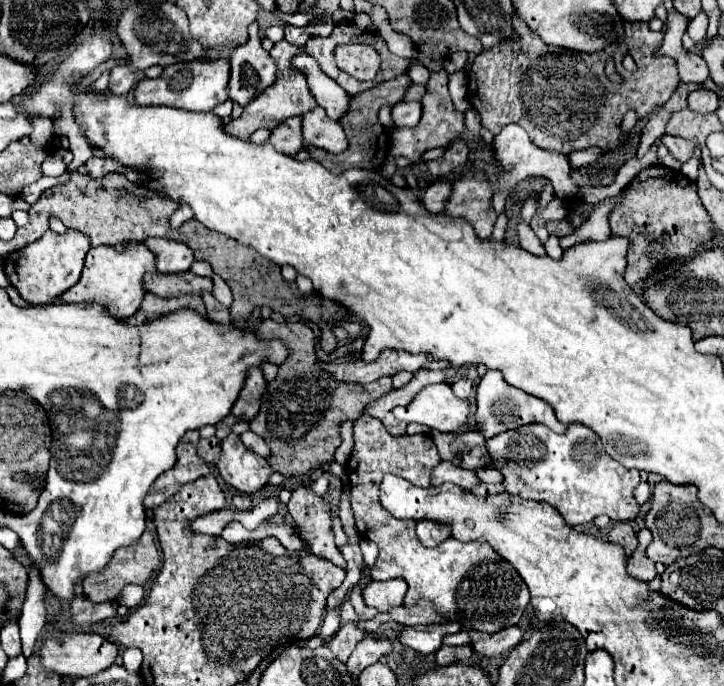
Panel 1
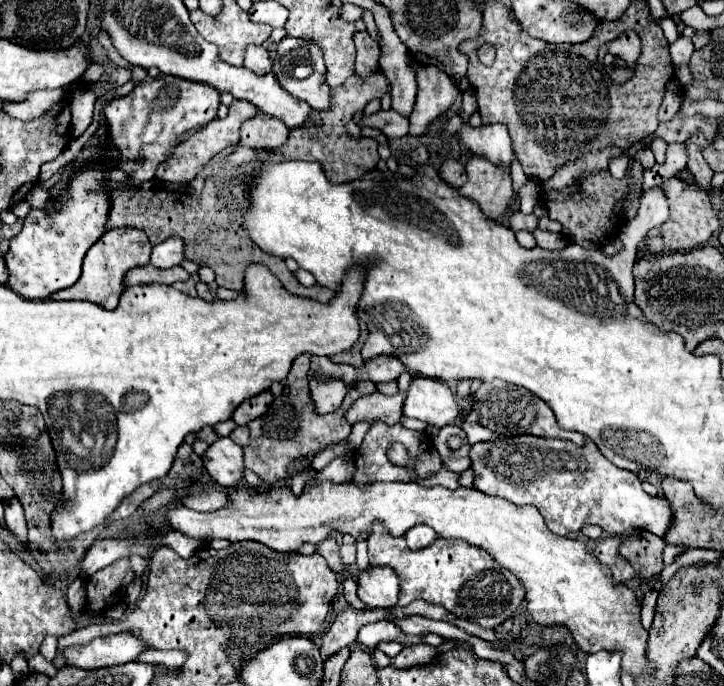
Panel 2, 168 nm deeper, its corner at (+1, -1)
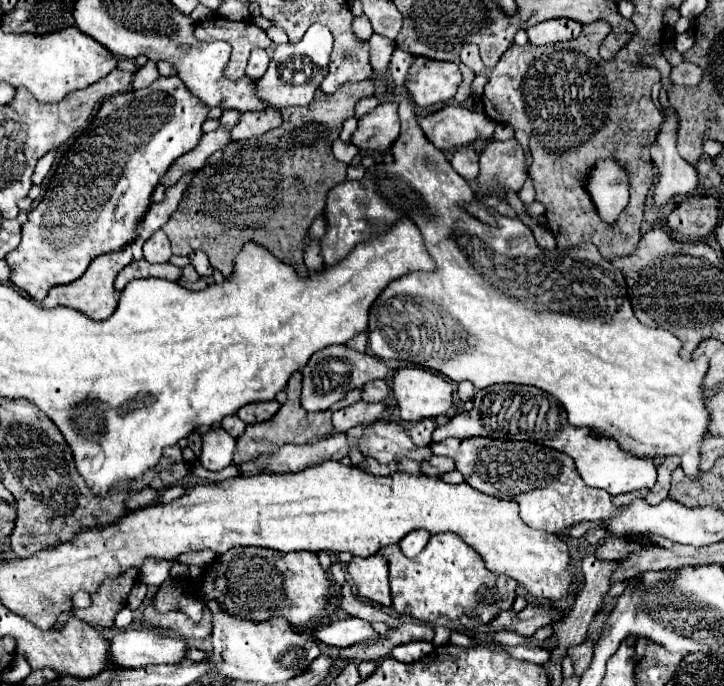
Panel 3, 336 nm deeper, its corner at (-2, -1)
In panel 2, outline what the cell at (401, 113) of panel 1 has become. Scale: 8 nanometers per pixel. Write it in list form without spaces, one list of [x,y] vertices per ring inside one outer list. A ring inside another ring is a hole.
[[[379,110],[371,116],[363,116],[359,128],[377,128],[389,140],[393,140],[393,138],[403,138],[409,132],[409,120],[397,114],[395,110]]]

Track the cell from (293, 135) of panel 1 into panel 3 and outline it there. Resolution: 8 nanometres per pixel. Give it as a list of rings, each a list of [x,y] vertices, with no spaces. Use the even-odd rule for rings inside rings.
[[[278,110],[268,112],[244,112],[240,122],[232,128],[232,140],[248,140],[252,136],[262,136],[272,128],[282,124],[282,116]]]

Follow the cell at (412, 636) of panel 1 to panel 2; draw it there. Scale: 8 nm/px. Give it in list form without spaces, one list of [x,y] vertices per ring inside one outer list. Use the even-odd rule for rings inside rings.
[[[387,620],[381,622],[373,622],[373,624],[365,624],[359,628],[357,634],[357,644],[365,646],[365,648],[375,648],[379,642],[387,642],[387,640],[395,640],[399,636],[399,628]]]

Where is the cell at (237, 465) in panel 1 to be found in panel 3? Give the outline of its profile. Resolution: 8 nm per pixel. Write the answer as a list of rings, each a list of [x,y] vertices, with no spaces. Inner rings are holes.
[[[214,428],[202,438],[200,464],[210,472],[220,472],[222,468],[234,462],[232,458],[234,450],[236,450],[236,440],[222,428]]]

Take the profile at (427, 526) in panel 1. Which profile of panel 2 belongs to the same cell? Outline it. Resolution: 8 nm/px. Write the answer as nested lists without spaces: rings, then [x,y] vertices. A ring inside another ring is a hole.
[[[413,526],[413,528],[405,534],[407,546],[409,546],[411,550],[421,550],[421,548],[429,546],[435,538],[437,538],[437,534],[435,534],[433,528],[429,528],[429,526]]]

